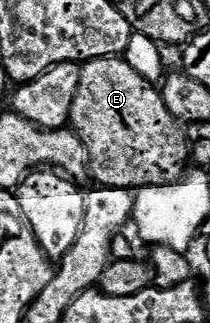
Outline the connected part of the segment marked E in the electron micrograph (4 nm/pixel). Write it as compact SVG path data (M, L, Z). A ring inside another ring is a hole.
M123 56L119 57L100 57L97 61L83 62L80 70L80 82L78 83L78 95L74 95L74 103L72 104L72 115L70 118L70 128L73 133L76 133L82 139L87 139L86 148L88 151L88 163L90 166L91 180L96 180L97 186L106 189L130 189L133 191L140 190L144 186L151 185L170 185L181 180L185 176L186 168L184 164L189 164L190 161L190 146L182 132L181 126L170 115L170 111L166 107L163 96L152 97L152 90L156 87L152 82L142 79L142 75L138 75L138 71L134 71L134 67L130 67L130 63L125 61Z

